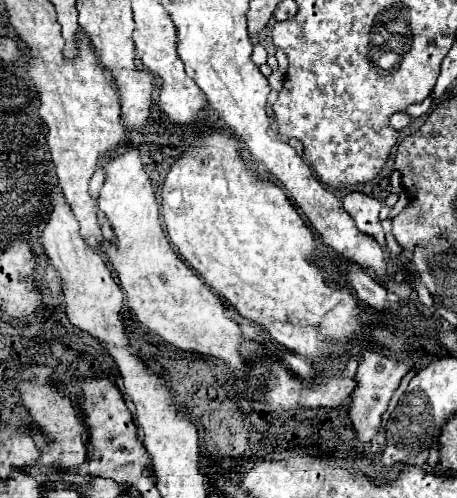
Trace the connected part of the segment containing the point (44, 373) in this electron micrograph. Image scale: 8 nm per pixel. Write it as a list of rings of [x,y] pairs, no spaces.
[[[30,366],[28,370],[22,372],[22,380],[18,386],[22,390],[24,406],[30,410],[34,420],[44,428],[44,432],[52,440],[50,450],[38,458],[38,464],[58,466],[58,468],[68,470],[68,472],[78,472],[78,466],[84,462],[84,454],[86,454],[86,446],[80,438],[80,424],[76,420],[72,406],[70,406],[70,400],[50,384],[50,376],[52,376],[52,368]]]

